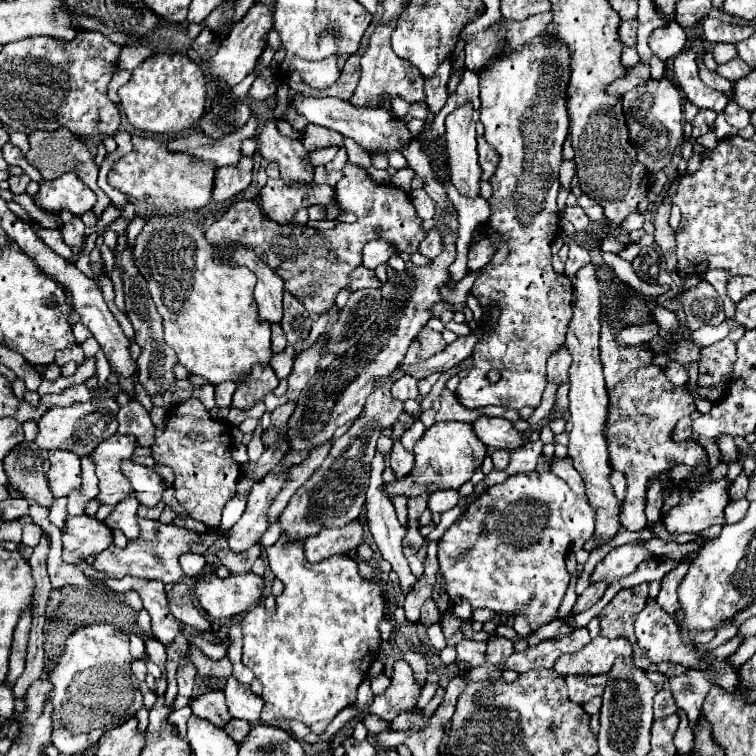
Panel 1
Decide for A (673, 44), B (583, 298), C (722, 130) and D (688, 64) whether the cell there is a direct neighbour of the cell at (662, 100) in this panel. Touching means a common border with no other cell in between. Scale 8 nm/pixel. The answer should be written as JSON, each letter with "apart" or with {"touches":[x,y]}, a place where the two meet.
{"A":"apart","B":"apart","C":"apart","D":{"touches":[679,89]}}

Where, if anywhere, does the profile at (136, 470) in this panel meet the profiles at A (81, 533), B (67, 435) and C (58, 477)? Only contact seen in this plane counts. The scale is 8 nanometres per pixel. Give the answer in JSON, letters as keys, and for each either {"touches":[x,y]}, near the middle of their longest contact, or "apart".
{"A":"apart","B":"apart","C":"apart"}

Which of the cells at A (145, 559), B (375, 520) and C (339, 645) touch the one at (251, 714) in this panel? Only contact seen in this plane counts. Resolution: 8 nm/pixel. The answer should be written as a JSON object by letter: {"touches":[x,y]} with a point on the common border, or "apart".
{"A":"apart","B":"apart","C":{"touches":[263,706]}}

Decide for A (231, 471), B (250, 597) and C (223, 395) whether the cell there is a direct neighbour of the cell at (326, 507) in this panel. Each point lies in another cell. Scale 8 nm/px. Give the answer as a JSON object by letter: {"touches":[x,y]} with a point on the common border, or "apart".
{"A":"apart","B":"apart","C":"apart"}

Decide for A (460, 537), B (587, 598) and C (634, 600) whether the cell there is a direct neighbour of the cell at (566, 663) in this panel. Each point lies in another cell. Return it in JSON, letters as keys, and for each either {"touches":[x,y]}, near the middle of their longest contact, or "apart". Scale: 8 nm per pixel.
{"A":"apart","B":"apart","C":{"touches":[623,638]}}

